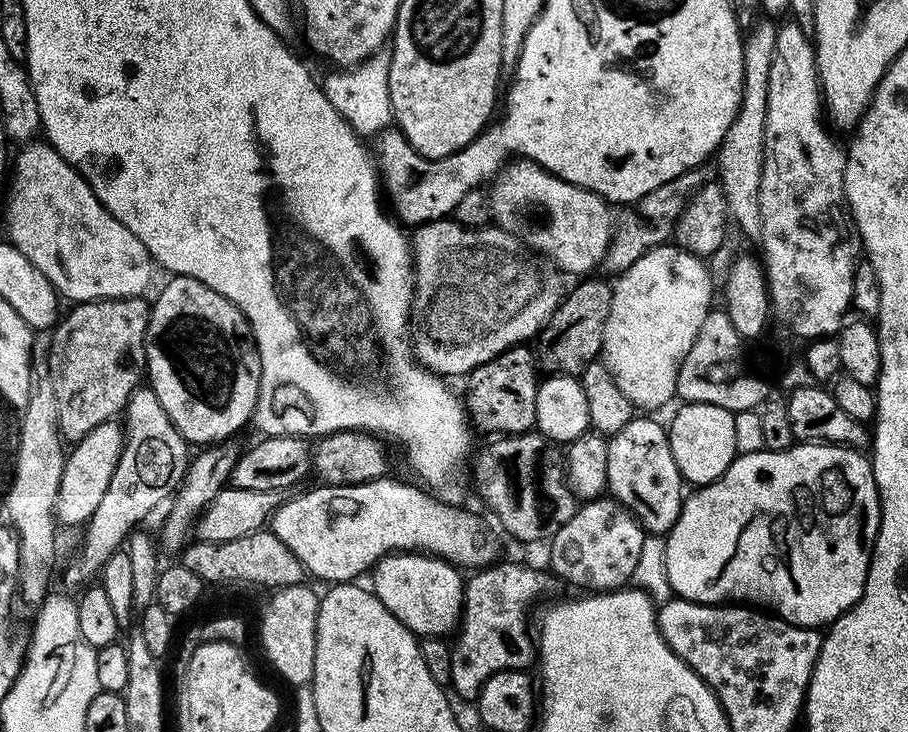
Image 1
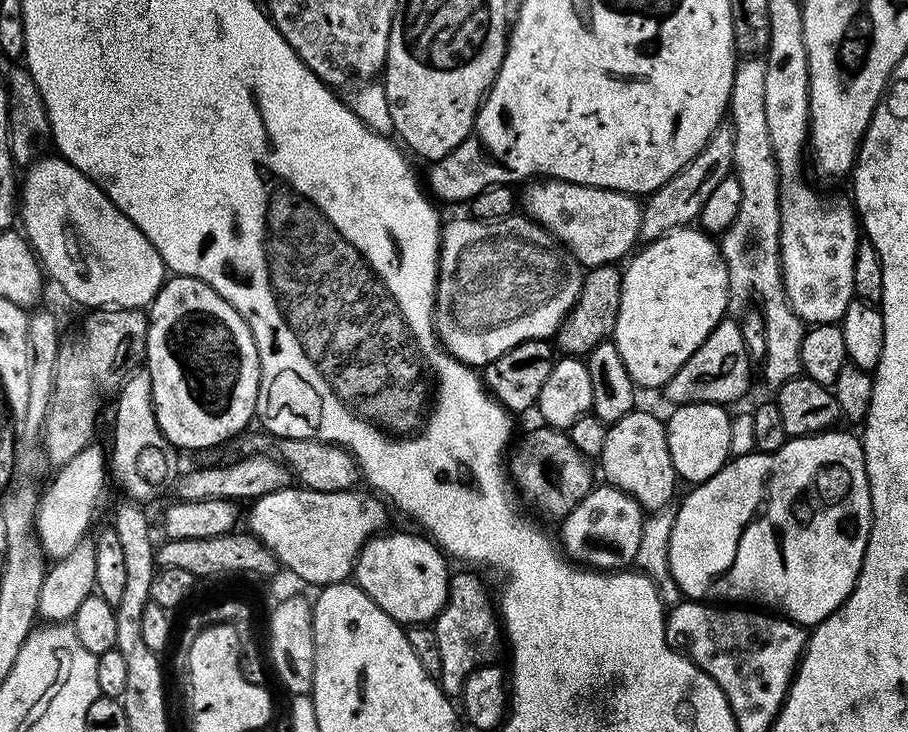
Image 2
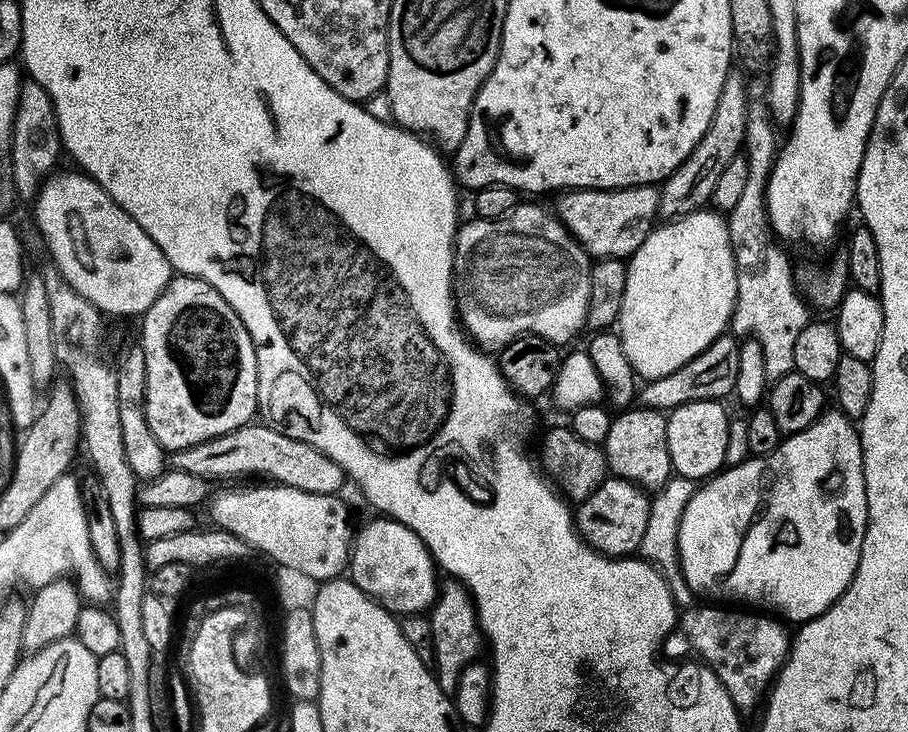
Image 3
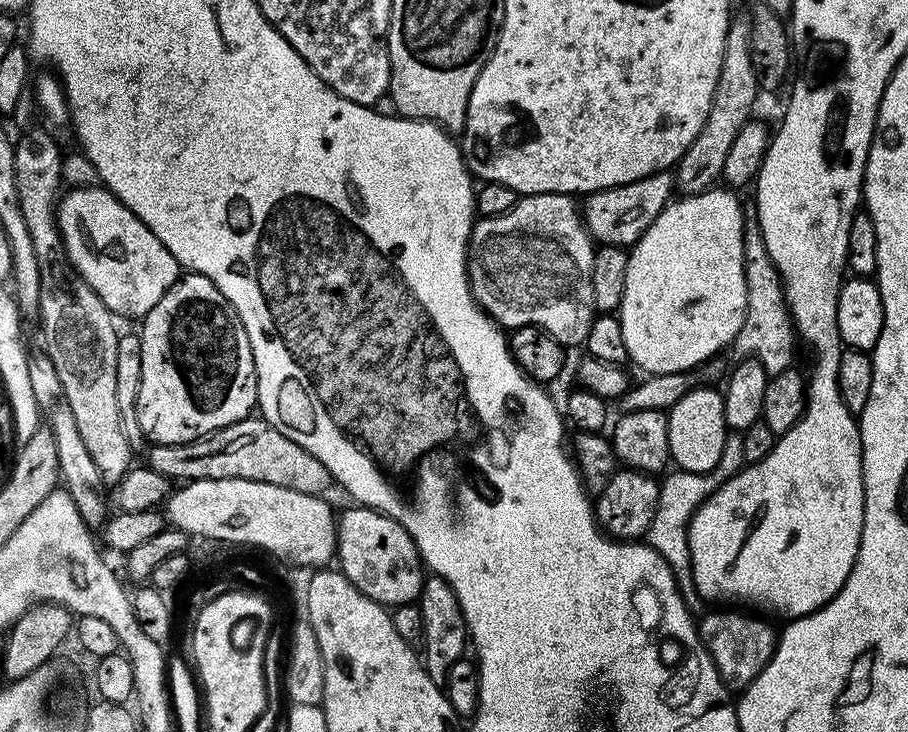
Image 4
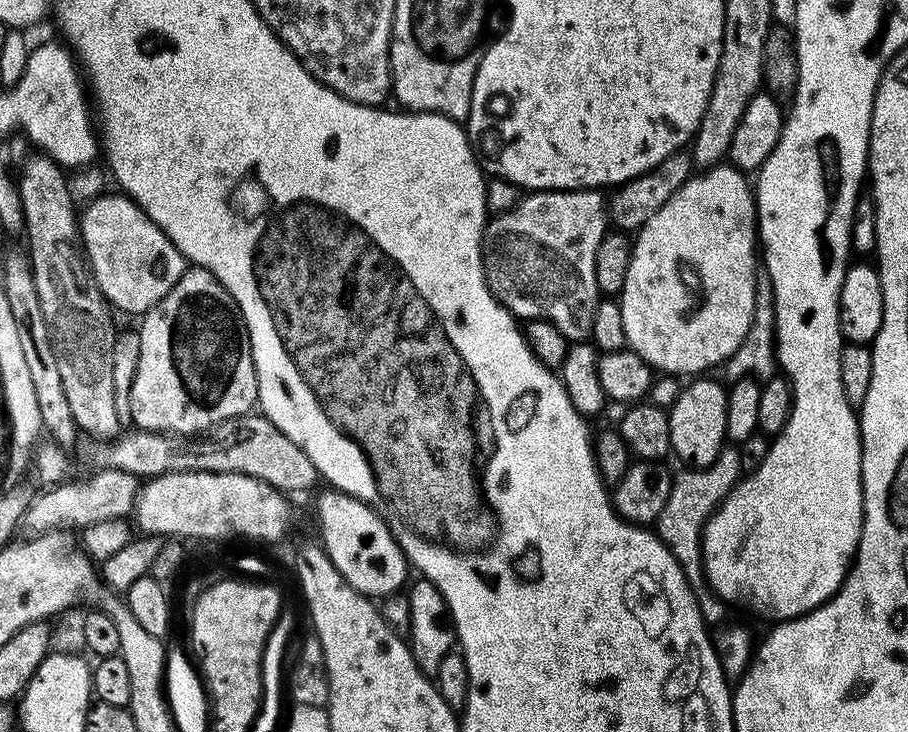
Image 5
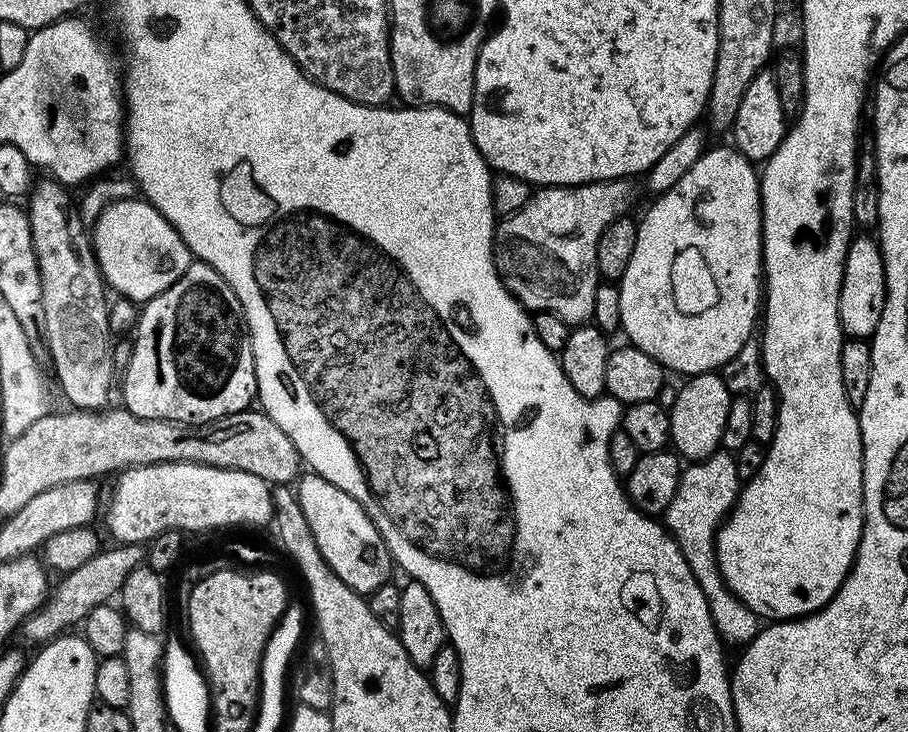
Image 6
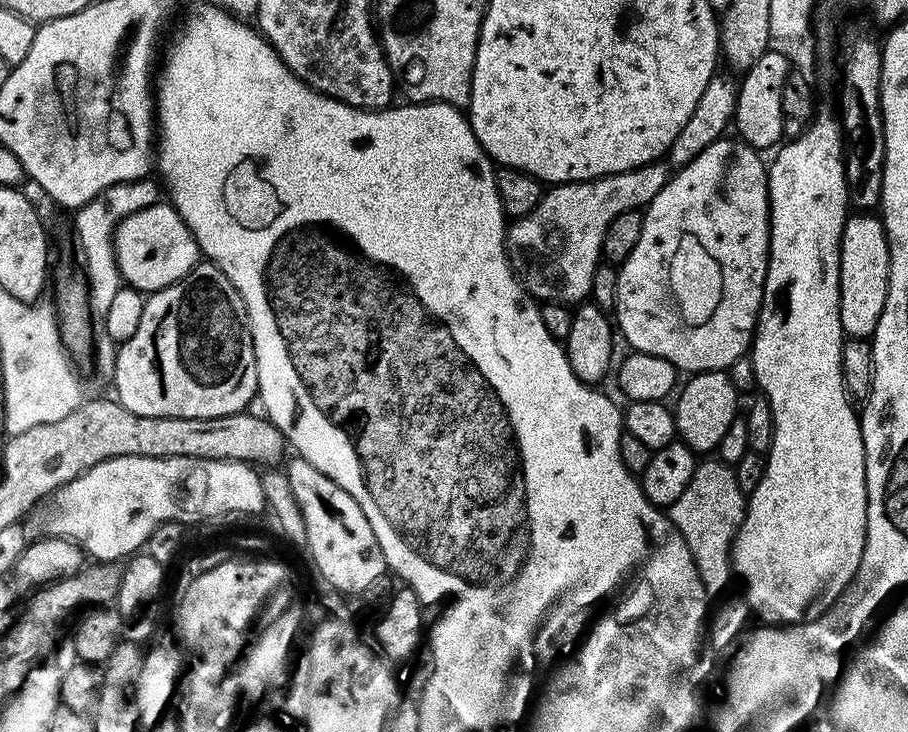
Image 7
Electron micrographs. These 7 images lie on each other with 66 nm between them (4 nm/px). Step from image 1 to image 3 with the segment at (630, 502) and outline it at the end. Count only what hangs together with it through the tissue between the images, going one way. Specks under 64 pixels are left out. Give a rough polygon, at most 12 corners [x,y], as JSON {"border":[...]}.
{"border":[[621,411],[606,434],[612,476],[645,490],[672,479],[667,415]]}

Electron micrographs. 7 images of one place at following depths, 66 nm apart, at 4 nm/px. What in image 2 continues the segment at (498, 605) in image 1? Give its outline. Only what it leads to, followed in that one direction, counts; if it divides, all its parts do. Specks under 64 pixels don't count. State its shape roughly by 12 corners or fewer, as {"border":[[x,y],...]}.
{"border":[[451,573],[434,621],[450,698],[491,661],[502,624],[484,580]]}

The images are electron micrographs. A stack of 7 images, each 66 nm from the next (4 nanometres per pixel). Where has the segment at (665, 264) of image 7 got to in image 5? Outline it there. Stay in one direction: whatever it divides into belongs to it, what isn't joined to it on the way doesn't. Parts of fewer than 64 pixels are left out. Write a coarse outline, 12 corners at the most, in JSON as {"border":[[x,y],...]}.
{"border":[[721,162],[635,233],[627,347],[664,374],[750,330],[756,198]]}

